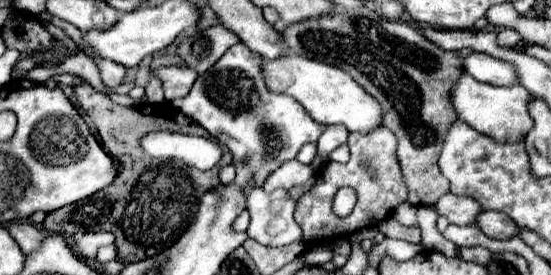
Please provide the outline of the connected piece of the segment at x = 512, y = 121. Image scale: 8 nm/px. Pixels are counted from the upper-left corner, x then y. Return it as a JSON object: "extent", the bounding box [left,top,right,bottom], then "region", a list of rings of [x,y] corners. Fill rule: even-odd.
{"extent":[451,73,533,143],"region":[[[463,73],[461,79],[453,85],[451,97],[453,97],[455,111],[459,115],[459,121],[471,125],[481,135],[489,135],[497,143],[521,141],[533,129],[533,119],[529,117],[531,93],[519,83],[513,87],[497,87],[497,85],[481,83],[469,77],[469,73]]]}

